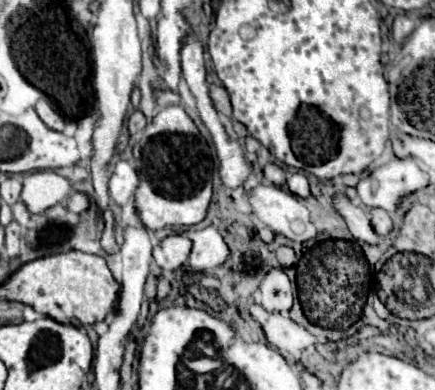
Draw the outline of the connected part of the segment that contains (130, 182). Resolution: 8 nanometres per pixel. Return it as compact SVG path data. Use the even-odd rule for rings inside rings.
M126 161L116 163L116 167L112 171L112 177L110 177L110 197L118 205L126 205L132 199L132 195L136 191L136 185L138 185L136 169Z

